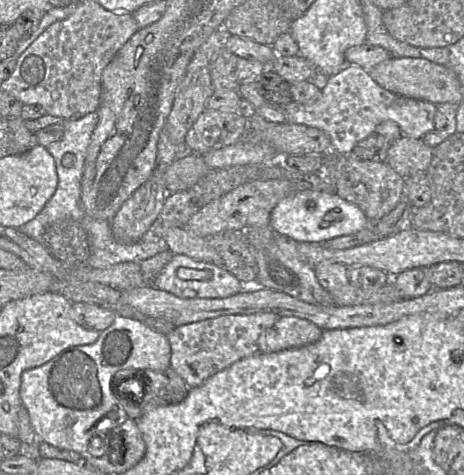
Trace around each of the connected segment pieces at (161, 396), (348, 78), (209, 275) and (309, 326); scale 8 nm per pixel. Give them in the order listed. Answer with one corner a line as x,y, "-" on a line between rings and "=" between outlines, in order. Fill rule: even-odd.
171,367
164,371
143,370
131,377
142,381
144,392
141,398
127,398
119,394
119,400
128,418
133,420
139,419
143,412
153,407
182,402
191,389
=
346,65
338,73
321,82
321,96
313,104
300,104
291,101
283,106
286,121
295,125
305,125
324,131
331,142
333,155
352,153
355,145
372,135
378,124
390,120
398,124
401,135
413,139
422,137
433,129
437,105
427,101
415,100
399,96
379,86
370,76
369,70
356,65
=
173,254
166,266
150,281
156,289
169,292
179,298
223,299
234,296
245,289
245,285
222,266
198,261
183,254
-
179,268
197,270
193,279
178,277
=
280,317
259,337
259,352
275,353
300,348
318,341
323,330
314,323
298,317

